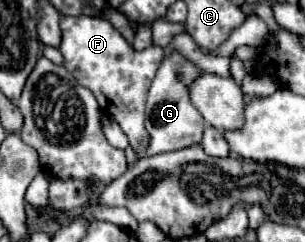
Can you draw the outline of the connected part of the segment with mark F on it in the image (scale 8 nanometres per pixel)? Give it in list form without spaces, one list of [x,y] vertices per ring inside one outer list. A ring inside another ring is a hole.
[[[61,17],[61,31],[63,31],[63,41],[59,51],[65,57],[65,69],[77,79],[79,85],[93,91],[101,111],[117,119],[121,129],[127,133],[129,143],[133,145],[137,157],[143,157],[145,143],[149,141],[149,135],[143,127],[145,99],[149,83],[153,81],[163,61],[163,49],[147,47],[143,51],[135,51],[125,41],[125,37],[105,19]]]

